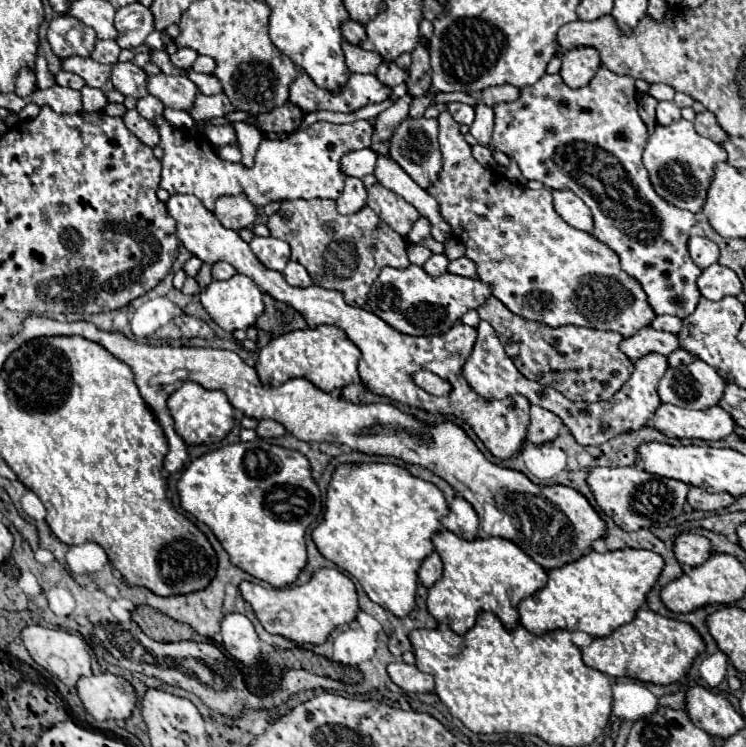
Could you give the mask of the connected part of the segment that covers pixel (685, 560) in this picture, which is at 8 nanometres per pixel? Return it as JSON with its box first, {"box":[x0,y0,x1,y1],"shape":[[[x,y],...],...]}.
{"box":[673,532,713,568],"shape":[[[685,532],[685,534],[679,534],[675,538],[673,552],[675,552],[675,558],[679,560],[679,564],[693,568],[693,566],[707,562],[713,554],[713,548],[711,548],[711,542],[705,536]]]}

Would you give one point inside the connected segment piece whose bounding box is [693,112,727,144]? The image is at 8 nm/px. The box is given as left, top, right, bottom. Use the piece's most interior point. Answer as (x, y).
(706, 124)

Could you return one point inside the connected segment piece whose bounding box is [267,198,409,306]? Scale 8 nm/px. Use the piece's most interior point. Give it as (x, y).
(346, 253)

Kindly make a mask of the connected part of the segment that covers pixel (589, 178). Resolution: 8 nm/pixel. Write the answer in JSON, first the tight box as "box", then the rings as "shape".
{"box":[493,66,701,318],"shape":[[[603,66],[597,70],[587,86],[577,90],[569,88],[559,74],[545,74],[533,86],[521,88],[517,100],[493,106],[493,146],[513,158],[527,180],[539,180],[545,184],[545,188],[551,190],[575,192],[593,212],[593,236],[617,252],[623,270],[637,278],[647,292],[649,304],[655,314],[687,318],[689,314],[693,314],[701,298],[695,284],[701,268],[693,264],[687,250],[689,230],[697,220],[695,214],[691,214],[689,210],[679,210],[655,194],[647,178],[647,170],[641,162],[641,154],[647,144],[647,128],[637,114],[637,106],[635,78],[613,74]]]}

